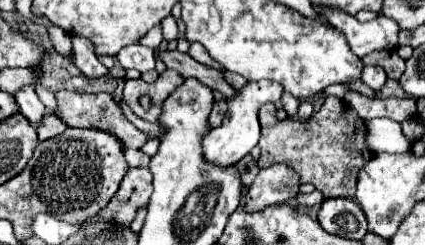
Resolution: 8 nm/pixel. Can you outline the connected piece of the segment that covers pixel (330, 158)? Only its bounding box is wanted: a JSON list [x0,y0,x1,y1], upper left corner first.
[257,97,371,197]

